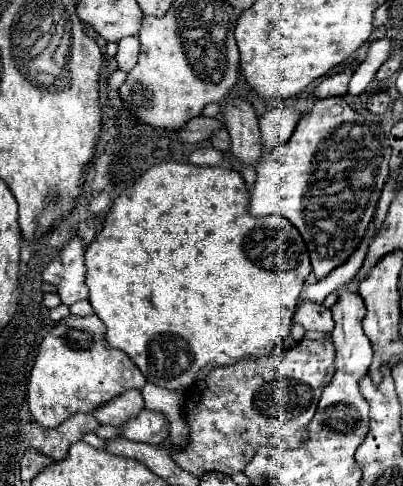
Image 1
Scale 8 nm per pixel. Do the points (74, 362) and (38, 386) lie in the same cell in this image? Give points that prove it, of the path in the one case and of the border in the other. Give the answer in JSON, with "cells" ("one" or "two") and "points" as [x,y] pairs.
{"cells":"one","points":[[61,362],[56,381]]}

